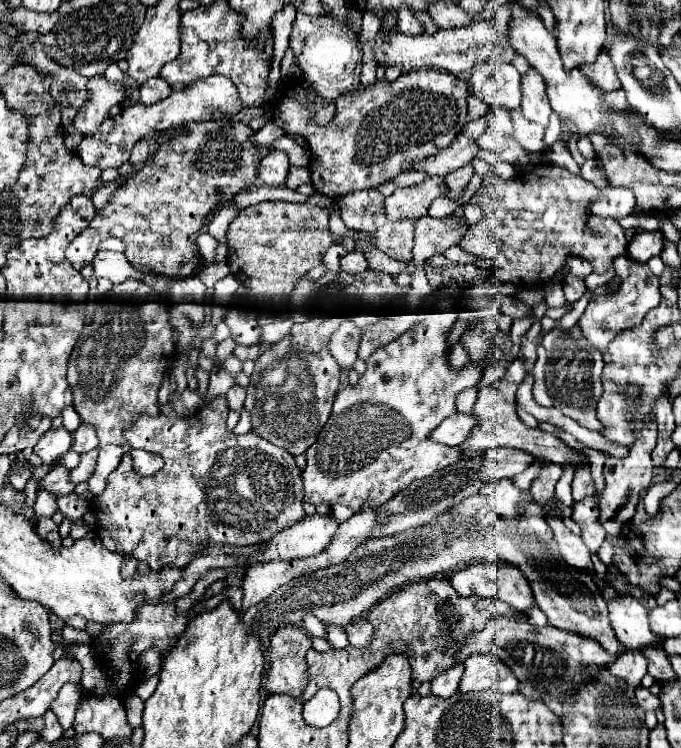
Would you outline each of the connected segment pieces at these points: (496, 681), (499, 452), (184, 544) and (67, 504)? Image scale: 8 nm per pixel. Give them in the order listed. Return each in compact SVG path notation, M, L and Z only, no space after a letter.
M472 654L464 660L460 692L482 690L498 690L502 694L518 692L518 680L500 658L492 654Z
M492 448L486 452L482 462L480 478L486 482L494 482L500 478L514 478L516 474L524 472L536 456L526 450L516 448Z
M218 396L206 402L194 416L170 418L164 414L152 418L138 418L126 438L130 448L140 448L162 456L164 468L154 476L140 476L132 466L132 454L124 454L120 466L108 476L106 490L98 500L92 502L96 514L96 532L100 534L108 550L124 552L136 562L148 562L152 570L160 566L186 566L202 550L216 544L230 546L252 546L258 542L268 542L280 530L298 524L304 512L304 490L302 478L294 456L264 440L256 432L234 434L226 428L228 406L226 398Z
M78 494L60 496L60 498L58 498L58 510L60 510L66 518L78 522L78 520L82 520L84 512L88 510L88 502L86 502L84 498L80 498Z

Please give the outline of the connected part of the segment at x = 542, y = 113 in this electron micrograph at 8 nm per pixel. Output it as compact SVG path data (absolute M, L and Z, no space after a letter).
M530 70L522 76L522 112L528 120L540 120L540 122L548 122L552 114L544 78L540 78L536 70Z

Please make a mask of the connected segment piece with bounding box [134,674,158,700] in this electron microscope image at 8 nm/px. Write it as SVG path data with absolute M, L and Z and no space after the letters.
M156 674L156 676L150 676L150 678L146 678L146 680L142 680L134 692L136 692L142 700L148 700L150 694L156 690L156 686L158 686L158 674Z

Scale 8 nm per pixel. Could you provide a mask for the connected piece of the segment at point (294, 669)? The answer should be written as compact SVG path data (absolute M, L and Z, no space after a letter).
M286 626L278 630L268 646L266 690L270 694L286 694L300 698L308 686L306 652L312 648L310 636L302 628Z

